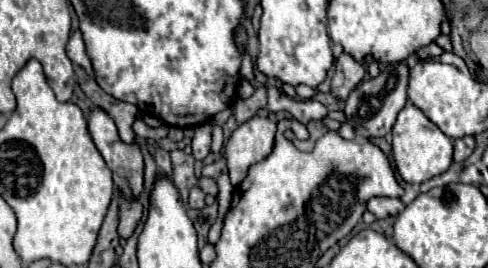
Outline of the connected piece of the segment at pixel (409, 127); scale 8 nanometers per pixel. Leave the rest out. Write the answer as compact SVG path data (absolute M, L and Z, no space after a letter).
M410 101L398 113L392 129L392 157L400 177L406 183L424 183L442 175L452 165L452 139L446 137L416 105Z

